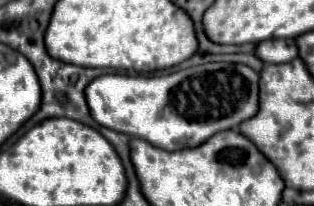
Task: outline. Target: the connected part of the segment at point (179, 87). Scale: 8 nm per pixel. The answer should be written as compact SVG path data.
M203 63L197 67L155 77L113 73L93 79L85 89L85 99L91 117L99 125L131 137L141 137L165 151L177 151L199 145L201 141L207 141L213 133L233 129L241 121L253 117L253 113L257 113L257 99L259 99L259 73L245 65L233 65L233 63Z

